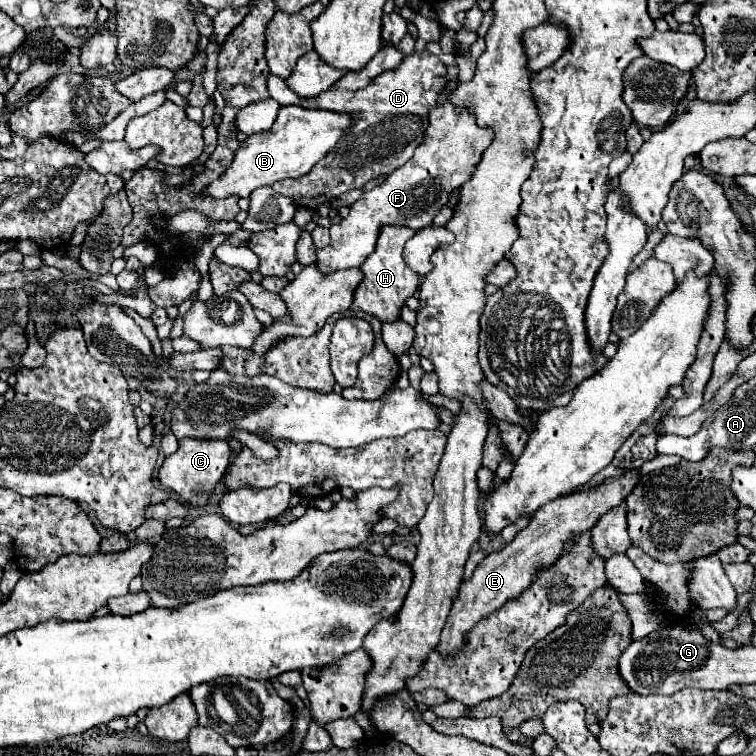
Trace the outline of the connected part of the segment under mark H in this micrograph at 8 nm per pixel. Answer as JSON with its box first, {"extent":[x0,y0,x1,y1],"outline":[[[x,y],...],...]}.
{"extent":[354,226,420,322],"outline":[[[382,226],[380,236],[376,242],[376,250],[368,256],[364,266],[360,268],[364,278],[358,284],[354,292],[354,306],[366,314],[376,316],[382,322],[398,320],[400,306],[406,302],[408,296],[412,296],[420,284],[420,276],[408,268],[404,262],[404,244],[414,236],[414,230],[408,226]]]}

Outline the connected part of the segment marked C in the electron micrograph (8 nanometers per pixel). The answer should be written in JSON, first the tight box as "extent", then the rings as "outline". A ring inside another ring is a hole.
{"extent":[158,438,232,506],"outline":[[[182,438],[178,444],[180,444],[180,448],[172,456],[166,456],[164,464],[160,466],[158,480],[164,488],[170,488],[172,492],[176,492],[190,506],[206,506],[212,490],[216,488],[218,480],[224,476],[228,464],[230,464],[230,456],[232,456],[230,444],[226,440],[198,440],[198,438]]]}

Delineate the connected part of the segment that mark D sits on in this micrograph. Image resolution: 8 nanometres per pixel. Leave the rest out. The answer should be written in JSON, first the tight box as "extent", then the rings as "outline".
{"extent":[274,52,446,210],"outline":[[[412,52],[402,60],[398,70],[378,74],[366,88],[356,92],[326,90],[316,98],[300,102],[302,108],[332,110],[352,116],[350,136],[344,136],[330,154],[326,154],[306,176],[286,182],[276,182],[274,190],[294,200],[296,206],[316,210],[318,206],[338,198],[340,194],[362,188],[368,180],[388,176],[398,166],[410,160],[422,134],[428,126],[428,110],[436,106],[436,98],[446,84],[446,66],[438,56],[424,52]]]}

